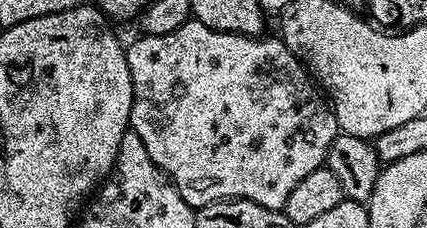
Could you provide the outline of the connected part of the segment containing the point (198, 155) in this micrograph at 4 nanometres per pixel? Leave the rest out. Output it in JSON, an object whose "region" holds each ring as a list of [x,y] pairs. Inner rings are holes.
{"region":[[[190,20],[183,24],[183,28],[175,28],[175,32],[167,32],[167,36],[137,36],[133,43],[128,43],[125,55],[127,68],[131,68],[131,84],[133,85],[133,107],[129,124],[132,133],[143,140],[151,160],[159,164],[161,171],[175,184],[175,188],[187,200],[187,204],[200,208],[219,202],[222,198],[246,198],[268,210],[284,211],[287,196],[295,189],[299,180],[304,180],[311,172],[315,172],[325,165],[325,157],[329,155],[331,144],[339,133],[337,117],[333,114],[332,105],[326,95],[319,89],[305,65],[298,60],[287,48],[287,44],[280,37],[265,38],[251,34],[228,34],[215,28],[207,28],[207,24]]]}

